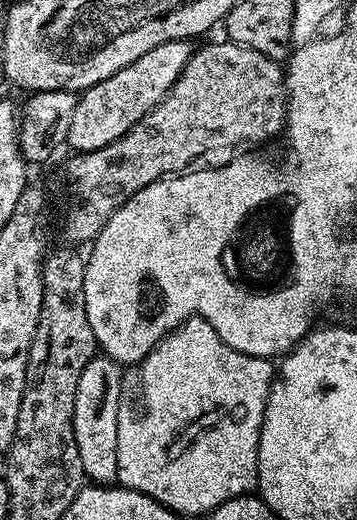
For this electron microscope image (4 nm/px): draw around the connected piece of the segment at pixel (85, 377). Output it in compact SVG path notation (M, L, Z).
M95 355L80 375L80 387L76 387L76 407L72 411L72 427L76 431L76 451L80 451L80 467L83 478L95 485L112 485L117 482L116 423L120 415L124 369L118 362L105 355Z

